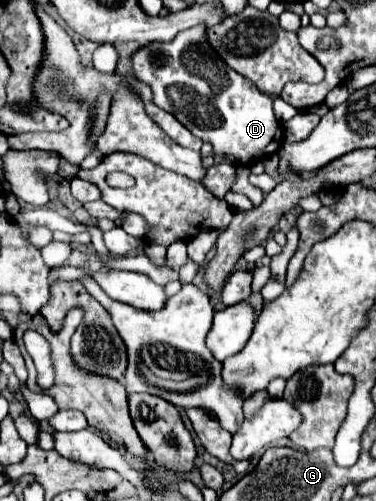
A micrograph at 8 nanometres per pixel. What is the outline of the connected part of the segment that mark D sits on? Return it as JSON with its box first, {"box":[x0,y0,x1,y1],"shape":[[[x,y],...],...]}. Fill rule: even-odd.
{"box":[132,26,284,166],"shape":[[[194,26],[192,30],[182,30],[172,42],[154,42],[154,46],[144,46],[132,54],[132,70],[136,78],[144,80],[154,94],[154,104],[166,112],[172,112],[194,136],[210,142],[216,156],[228,158],[234,166],[248,166],[254,160],[260,160],[266,154],[272,154],[282,144],[284,132],[282,124],[276,120],[272,110],[272,98],[256,90],[248,78],[228,68],[228,64],[216,58],[216,52],[208,46],[206,26]]]}

